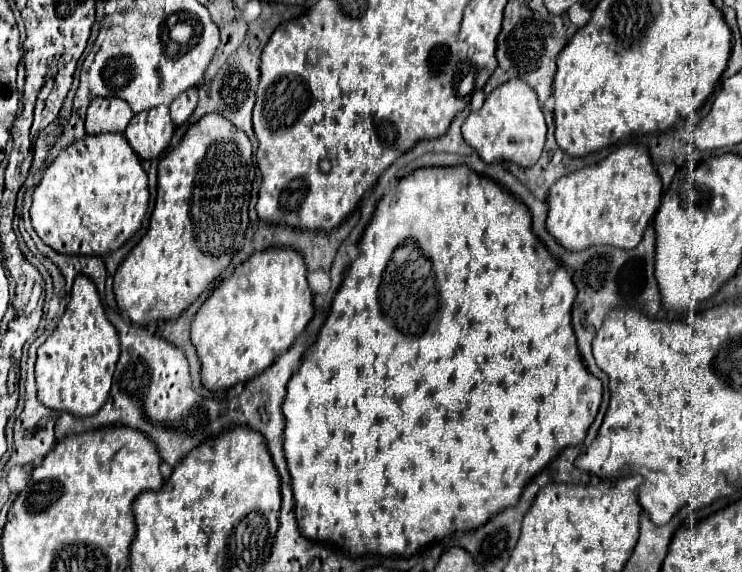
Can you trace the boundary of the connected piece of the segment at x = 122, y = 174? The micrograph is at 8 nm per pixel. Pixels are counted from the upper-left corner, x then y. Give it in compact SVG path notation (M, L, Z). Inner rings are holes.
M100 134L84 136L76 140L46 168L40 184L32 194L30 218L36 234L44 244L60 254L86 254L86 256L106 256L118 250L138 228L146 216L150 202L148 176L140 164L136 152L124 140L124 134Z

